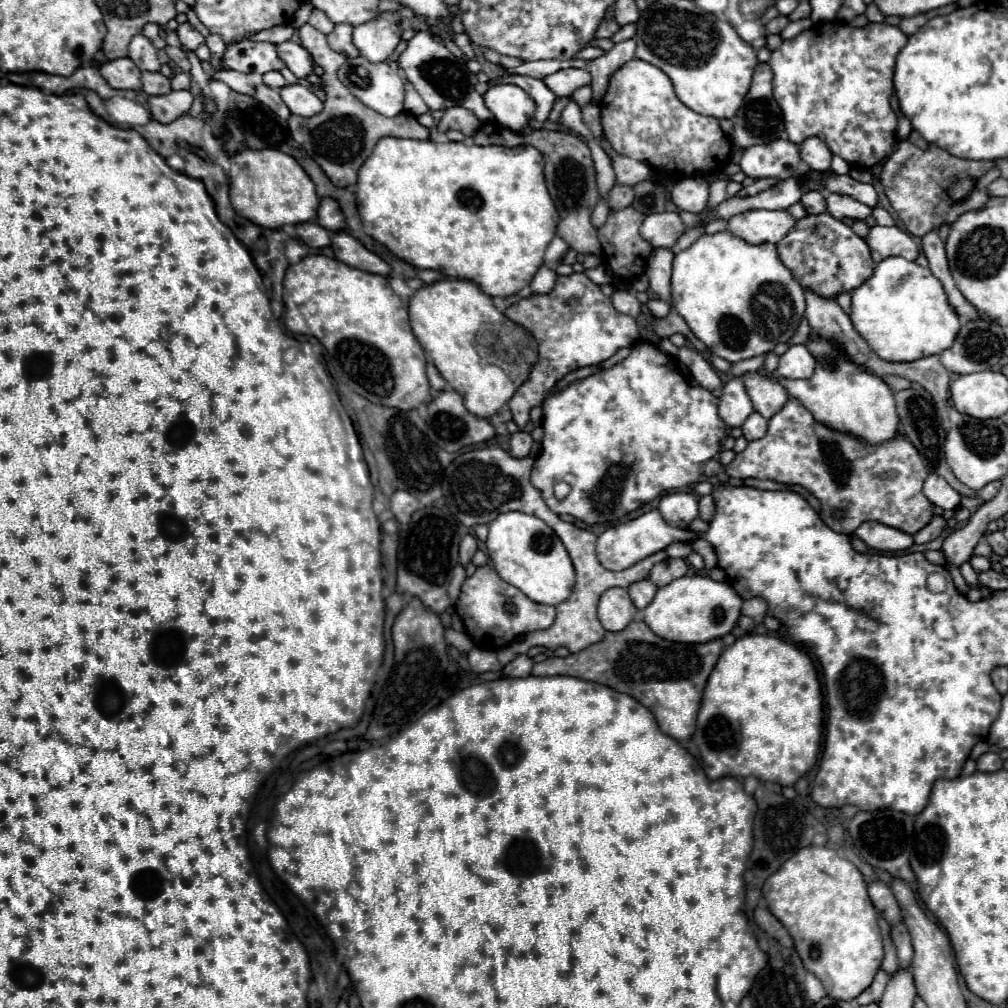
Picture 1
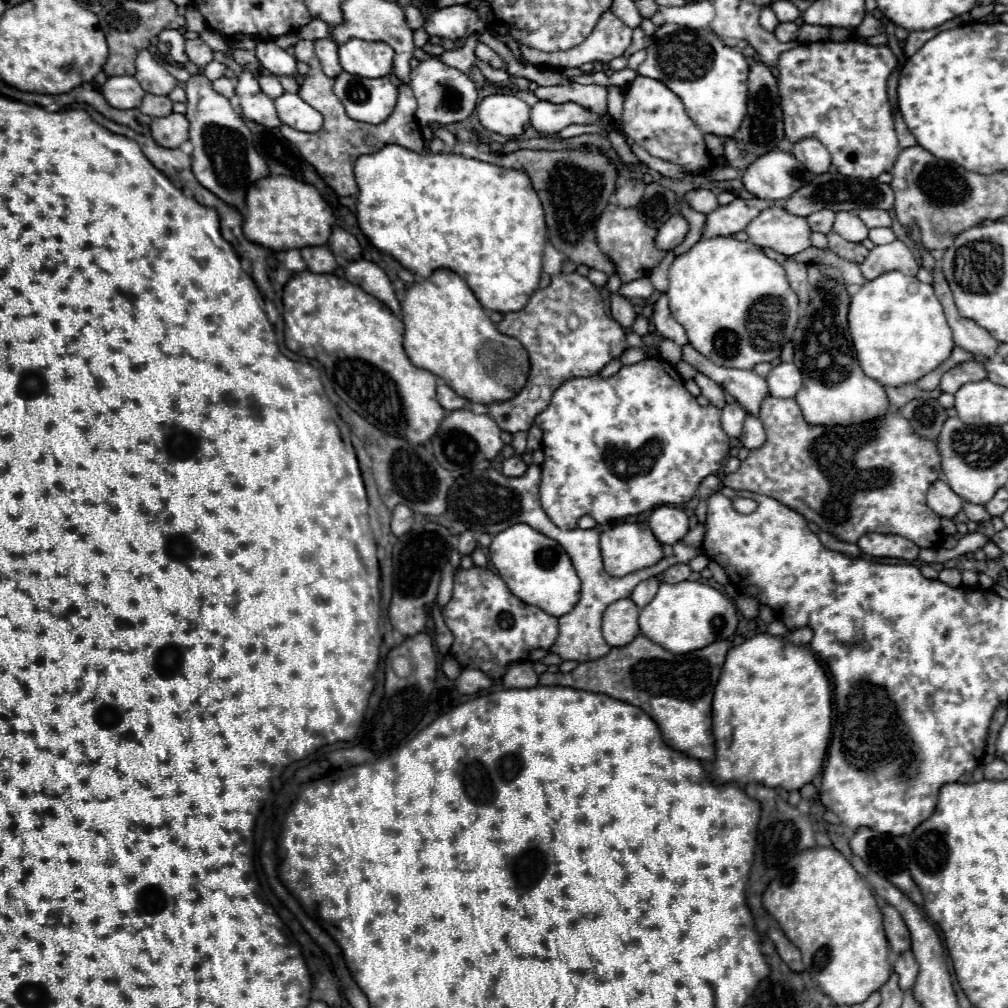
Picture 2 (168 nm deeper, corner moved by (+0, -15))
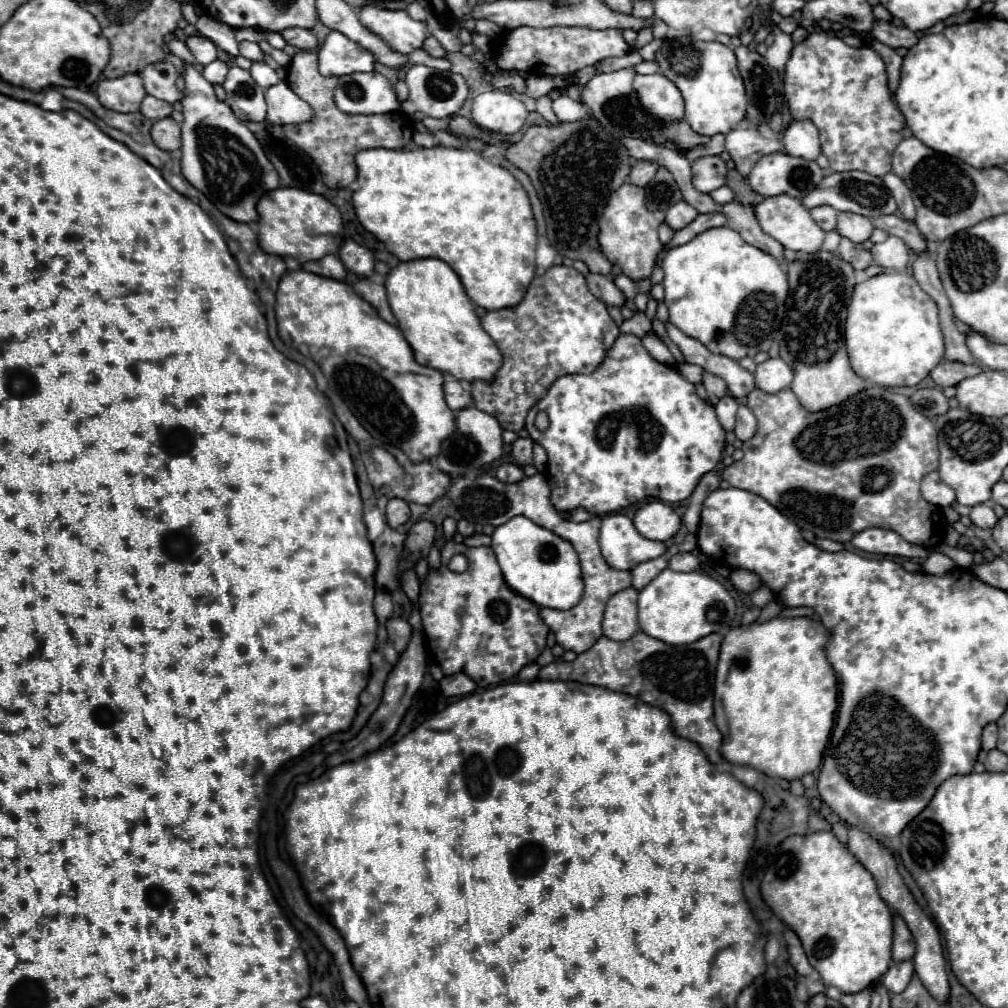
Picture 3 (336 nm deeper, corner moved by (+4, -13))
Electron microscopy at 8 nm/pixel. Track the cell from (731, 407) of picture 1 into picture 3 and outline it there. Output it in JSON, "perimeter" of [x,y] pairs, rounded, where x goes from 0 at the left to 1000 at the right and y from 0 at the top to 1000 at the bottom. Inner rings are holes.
{"perimeter":[[[718,393],[710,401],[710,413],[712,413],[712,419],[716,421],[718,427],[728,427],[728,423],[730,423],[730,407],[732,407],[732,399],[726,393]]]}

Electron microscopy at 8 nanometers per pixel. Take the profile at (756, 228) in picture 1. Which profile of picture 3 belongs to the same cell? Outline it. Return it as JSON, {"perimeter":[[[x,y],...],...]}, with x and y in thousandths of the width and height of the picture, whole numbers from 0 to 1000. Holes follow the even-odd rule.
{"perimeter":[[[780,192],[760,196],[752,204],[748,204],[748,214],[750,214],[754,226],[762,234],[772,238],[778,246],[796,248],[796,250],[812,250],[813,248],[813,242],[817,238],[817,230],[810,224],[810,220],[806,220],[802,208],[798,204],[794,204],[792,196],[786,196],[786,194],[780,194]]]}

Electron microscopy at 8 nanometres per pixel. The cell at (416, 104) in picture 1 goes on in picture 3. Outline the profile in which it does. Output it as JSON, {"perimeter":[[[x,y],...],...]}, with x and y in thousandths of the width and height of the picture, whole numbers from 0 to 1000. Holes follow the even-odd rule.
{"perimeter":[[[375,6],[353,8],[357,22],[377,36],[391,52],[407,54],[413,48],[419,48],[423,38],[421,22],[409,20],[401,10],[381,10]]]}

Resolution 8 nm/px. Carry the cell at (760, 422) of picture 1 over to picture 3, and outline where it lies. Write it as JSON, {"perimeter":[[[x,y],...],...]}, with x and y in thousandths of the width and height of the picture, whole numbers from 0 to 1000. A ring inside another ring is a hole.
{"perimeter":[[[734,403],[732,405],[732,413],[730,413],[730,425],[728,425],[728,431],[732,437],[744,437],[750,427],[752,427],[752,421],[750,421],[750,413],[746,411],[746,407],[742,403]]]}

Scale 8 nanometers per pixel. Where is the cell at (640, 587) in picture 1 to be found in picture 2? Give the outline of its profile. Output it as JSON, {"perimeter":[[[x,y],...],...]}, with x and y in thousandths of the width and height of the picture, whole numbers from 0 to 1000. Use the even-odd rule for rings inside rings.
{"perimeter":[[[647,571],[647,573],[643,573],[643,575],[637,575],[631,583],[629,583],[629,587],[627,587],[627,595],[631,597],[631,601],[633,603],[639,603],[639,599],[643,599],[643,595],[647,595],[647,591],[651,589],[651,583],[655,581],[655,573],[653,571]]]}

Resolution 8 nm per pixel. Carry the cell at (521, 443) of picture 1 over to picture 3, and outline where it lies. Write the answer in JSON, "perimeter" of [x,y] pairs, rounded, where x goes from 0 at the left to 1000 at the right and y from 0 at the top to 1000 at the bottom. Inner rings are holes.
{"perimeter":[[[502,458],[502,460],[494,462],[492,474],[496,474],[496,478],[516,478],[520,474],[520,468],[518,468],[518,464],[514,460]]]}

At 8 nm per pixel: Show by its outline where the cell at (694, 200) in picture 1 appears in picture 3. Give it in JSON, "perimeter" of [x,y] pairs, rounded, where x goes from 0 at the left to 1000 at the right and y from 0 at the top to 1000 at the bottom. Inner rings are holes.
{"perimeter":[[[698,155],[687,163],[687,183],[692,190],[704,192],[706,188],[718,185],[720,163],[714,155]]]}

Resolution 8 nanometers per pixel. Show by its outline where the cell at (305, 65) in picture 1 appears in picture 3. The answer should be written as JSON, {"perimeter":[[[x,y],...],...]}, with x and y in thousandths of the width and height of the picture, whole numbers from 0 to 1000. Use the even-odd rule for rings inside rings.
{"perimeter":[[[238,42],[238,56],[250,60],[250,62],[262,62],[262,52],[252,42]]]}

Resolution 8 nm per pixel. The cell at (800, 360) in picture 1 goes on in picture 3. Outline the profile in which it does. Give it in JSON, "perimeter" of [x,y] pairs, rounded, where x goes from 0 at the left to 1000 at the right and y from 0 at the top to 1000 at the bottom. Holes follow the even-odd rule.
{"perimeter":[[[762,355],[760,359],[752,361],[750,369],[750,383],[762,391],[770,391],[786,381],[788,369],[776,355]]]}

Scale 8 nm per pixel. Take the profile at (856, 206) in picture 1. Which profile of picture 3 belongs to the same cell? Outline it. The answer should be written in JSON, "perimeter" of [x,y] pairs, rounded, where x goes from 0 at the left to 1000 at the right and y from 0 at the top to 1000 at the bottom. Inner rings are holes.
{"perimeter":[[[833,210],[831,212],[831,224],[829,230],[849,242],[857,240],[863,236],[867,224],[863,220],[863,216],[853,214],[853,212],[845,212],[845,210]]]}

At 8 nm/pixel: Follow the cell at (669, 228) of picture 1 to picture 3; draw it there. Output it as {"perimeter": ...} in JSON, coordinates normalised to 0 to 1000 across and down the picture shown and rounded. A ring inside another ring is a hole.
{"perimeter":[[[673,200],[673,202],[669,202],[669,204],[663,206],[659,220],[661,220],[669,230],[673,230],[673,228],[677,228],[679,224],[683,224],[690,214],[692,214],[692,210],[690,210],[685,202]]]}

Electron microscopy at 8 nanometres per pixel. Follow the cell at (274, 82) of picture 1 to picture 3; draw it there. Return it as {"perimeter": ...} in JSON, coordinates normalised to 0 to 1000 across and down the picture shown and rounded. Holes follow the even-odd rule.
{"perimeter":[[[252,62],[250,67],[248,67],[248,73],[250,73],[250,77],[254,79],[254,83],[256,83],[258,87],[262,87],[262,89],[278,81],[276,73],[274,73],[266,63],[262,63],[262,62]]]}

